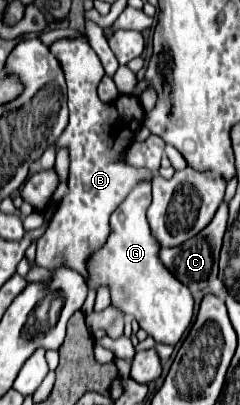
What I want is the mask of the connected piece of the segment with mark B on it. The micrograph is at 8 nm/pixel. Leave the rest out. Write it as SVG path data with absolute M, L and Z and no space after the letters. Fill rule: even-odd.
M80 32L76 38L62 38L50 44L50 52L62 66L68 84L68 108L70 122L56 142L56 150L66 148L70 154L70 176L68 192L60 200L46 232L38 238L36 264L58 270L62 266L76 270L86 276L88 256L100 248L108 238L108 218L120 206L120 202L138 186L142 180L152 180L154 172L144 168L134 168L126 164L124 156L134 142L136 132L144 124L144 108L136 96L118 96L114 102L102 102L98 98L98 84L104 76L102 62L92 50L88 36ZM124 110L136 110L136 114L126 120ZM94 206L94 208L82 208ZM86 210L86 212L82 212Z

